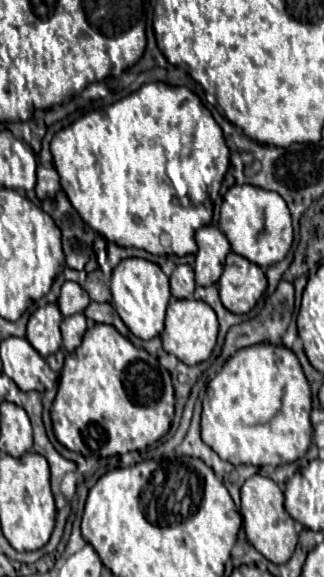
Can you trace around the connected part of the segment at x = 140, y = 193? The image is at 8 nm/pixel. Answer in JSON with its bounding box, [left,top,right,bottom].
[50,82,230,256]

